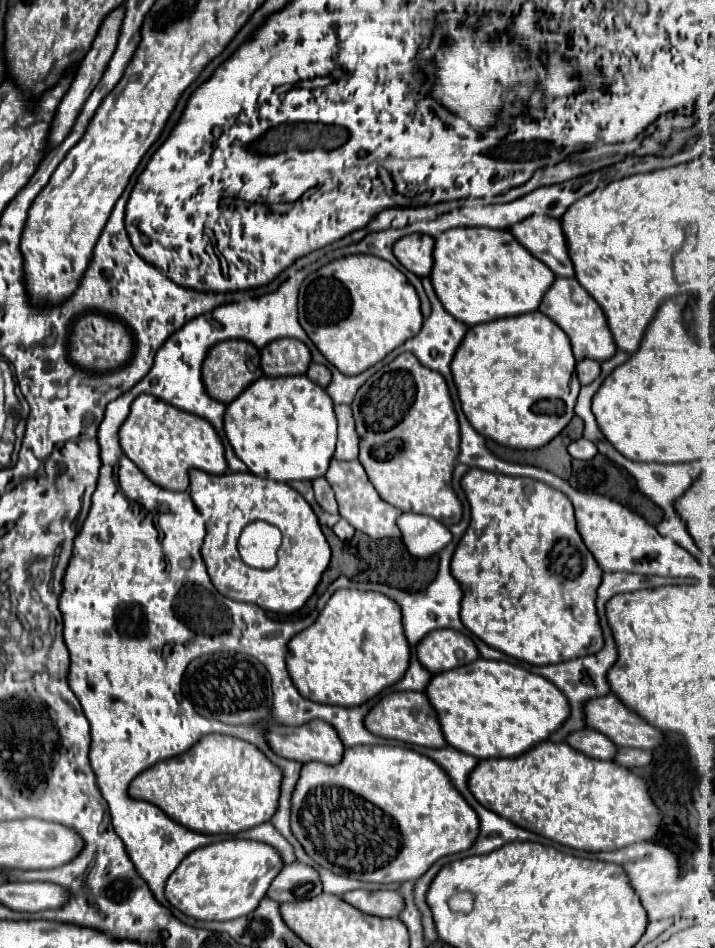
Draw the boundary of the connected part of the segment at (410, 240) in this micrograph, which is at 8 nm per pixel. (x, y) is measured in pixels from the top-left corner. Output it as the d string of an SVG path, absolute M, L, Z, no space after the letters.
M411 234L411 236L405 236L405 238L395 242L393 254L397 256L397 260L407 270L411 270L419 278L423 278L423 276L431 274L431 268L433 268L433 248L435 248L435 240L431 236Z

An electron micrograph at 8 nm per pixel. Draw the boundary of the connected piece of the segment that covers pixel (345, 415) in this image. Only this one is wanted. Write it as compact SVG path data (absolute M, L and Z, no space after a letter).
M335 406L335 414L339 420L339 442L335 450L335 458L339 460L355 460L359 456L359 436L355 430L353 412L349 406Z

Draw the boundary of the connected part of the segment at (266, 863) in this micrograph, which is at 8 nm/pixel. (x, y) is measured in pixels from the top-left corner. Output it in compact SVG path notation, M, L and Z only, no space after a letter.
M223 840L193 850L169 876L167 900L197 920L233 920L251 914L265 898L271 882L283 868L277 848L255 840Z

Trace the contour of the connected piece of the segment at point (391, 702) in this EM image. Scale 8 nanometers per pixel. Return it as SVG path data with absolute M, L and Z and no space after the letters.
M391 692L383 696L373 710L367 714L367 730L371 730L375 736L389 738L389 740L399 740L407 744L417 744L417 746L429 746L429 748L445 748L449 746L441 724L439 716L435 716L435 708L429 702L429 696L425 692Z

